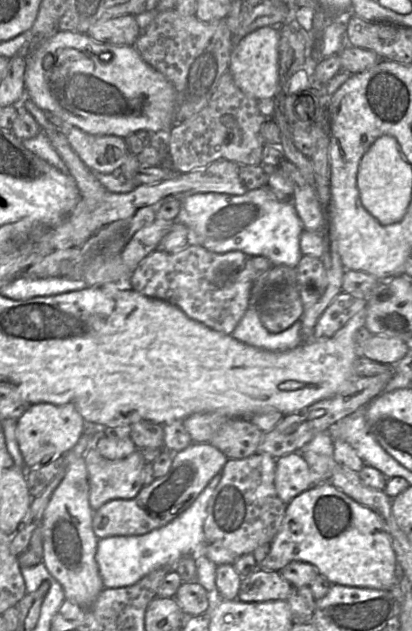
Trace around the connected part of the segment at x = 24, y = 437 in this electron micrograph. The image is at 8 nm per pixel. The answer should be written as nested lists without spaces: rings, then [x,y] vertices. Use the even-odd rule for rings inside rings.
[[[36,403],[31,405],[18,419],[16,439],[26,469],[42,466],[44,458],[49,462],[64,456],[74,449],[86,430],[86,422],[72,404],[54,405]]]

